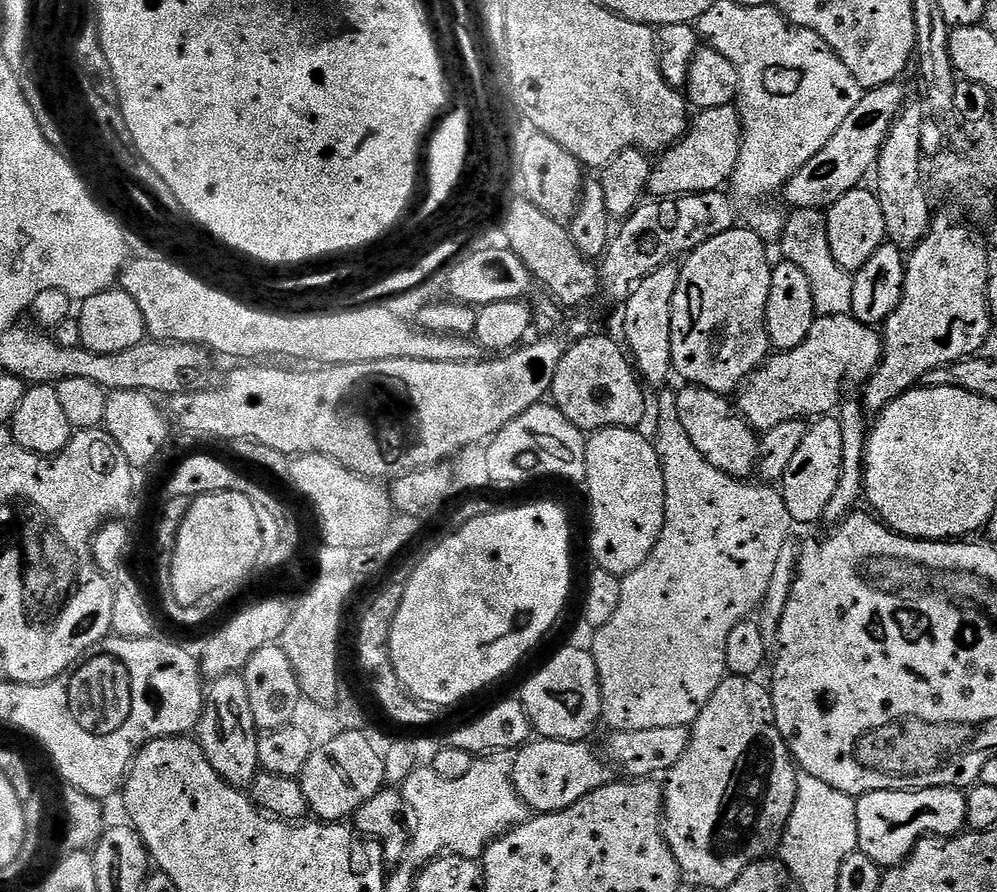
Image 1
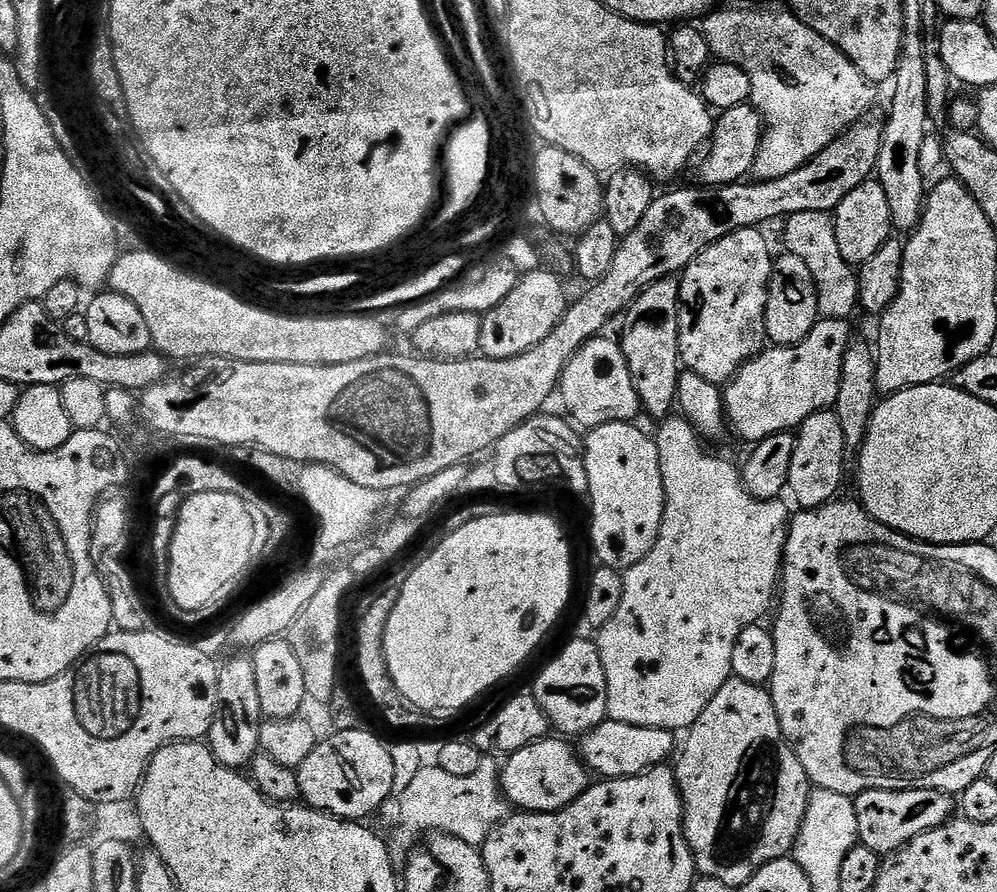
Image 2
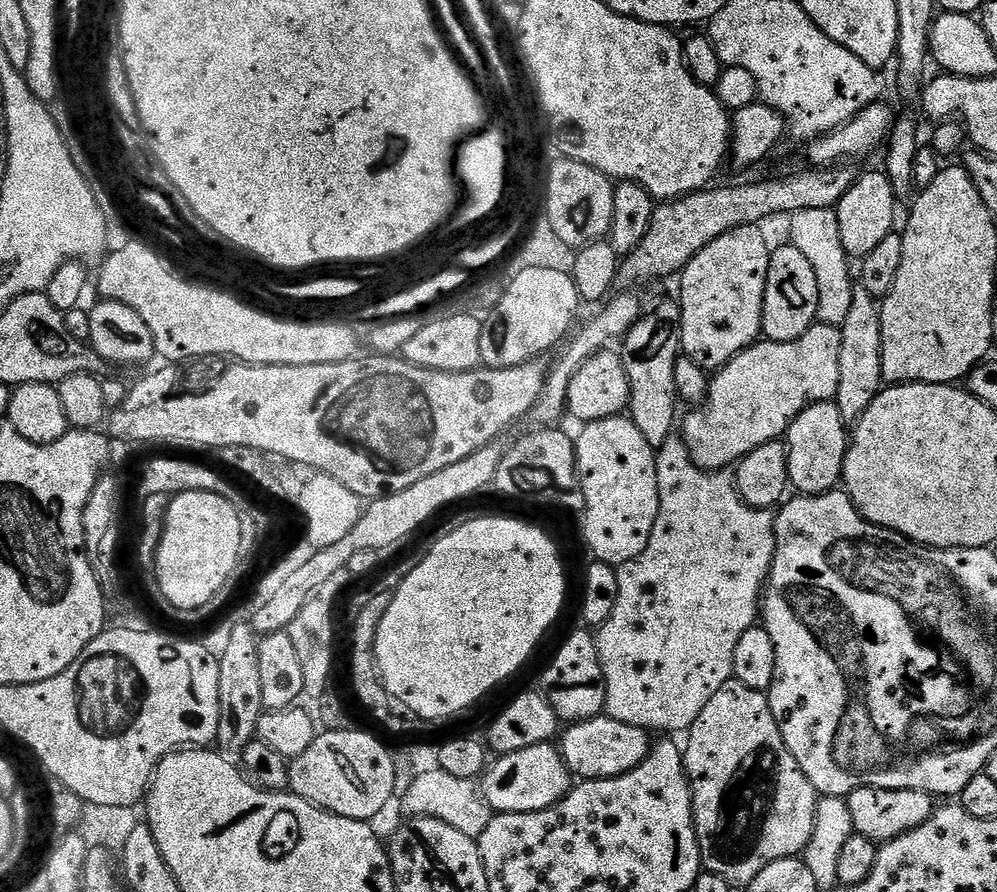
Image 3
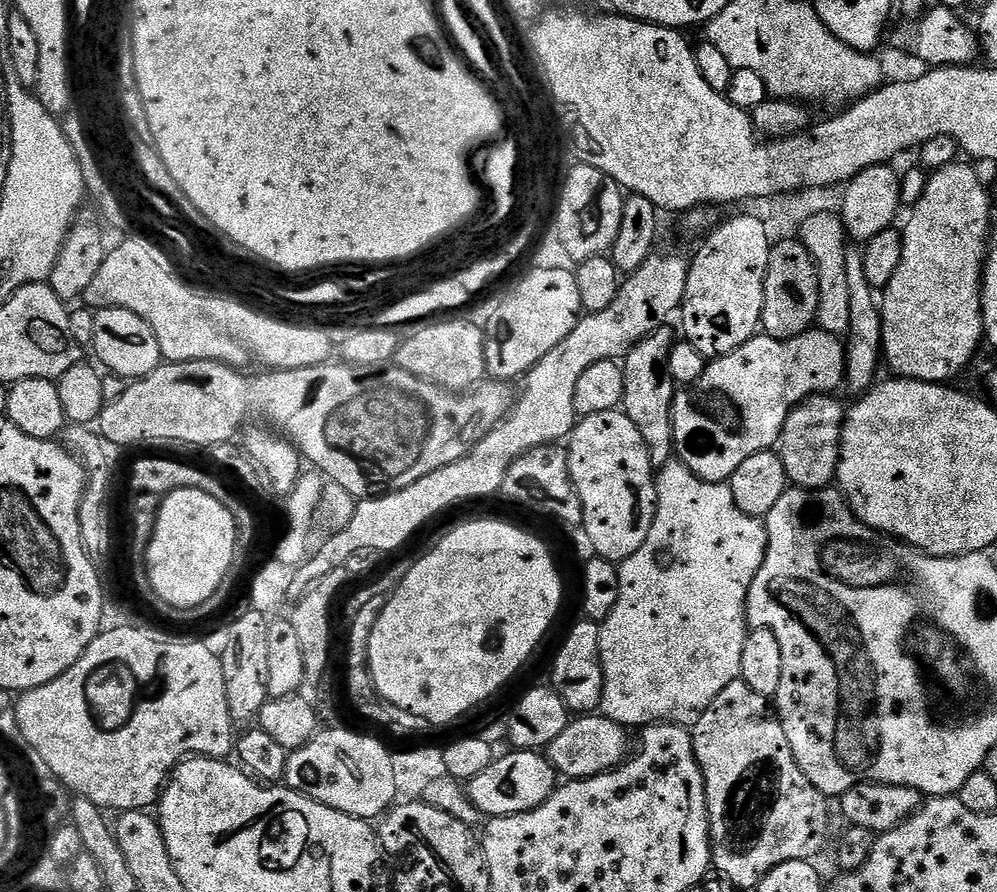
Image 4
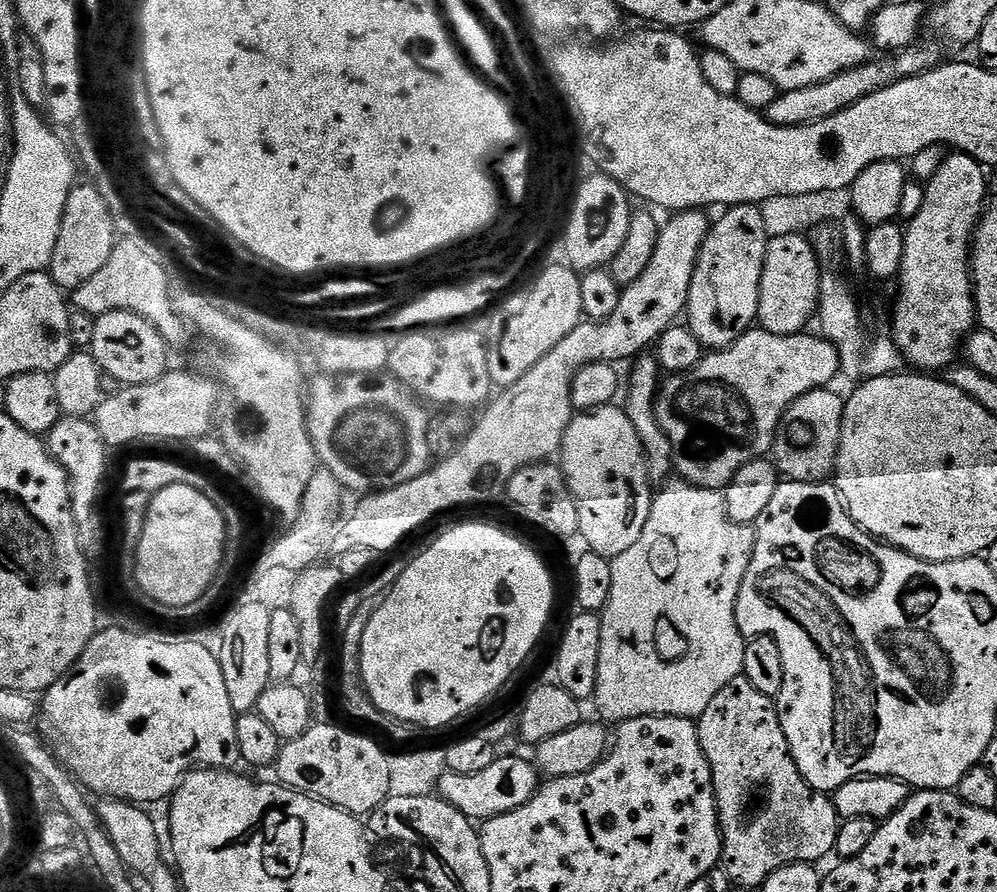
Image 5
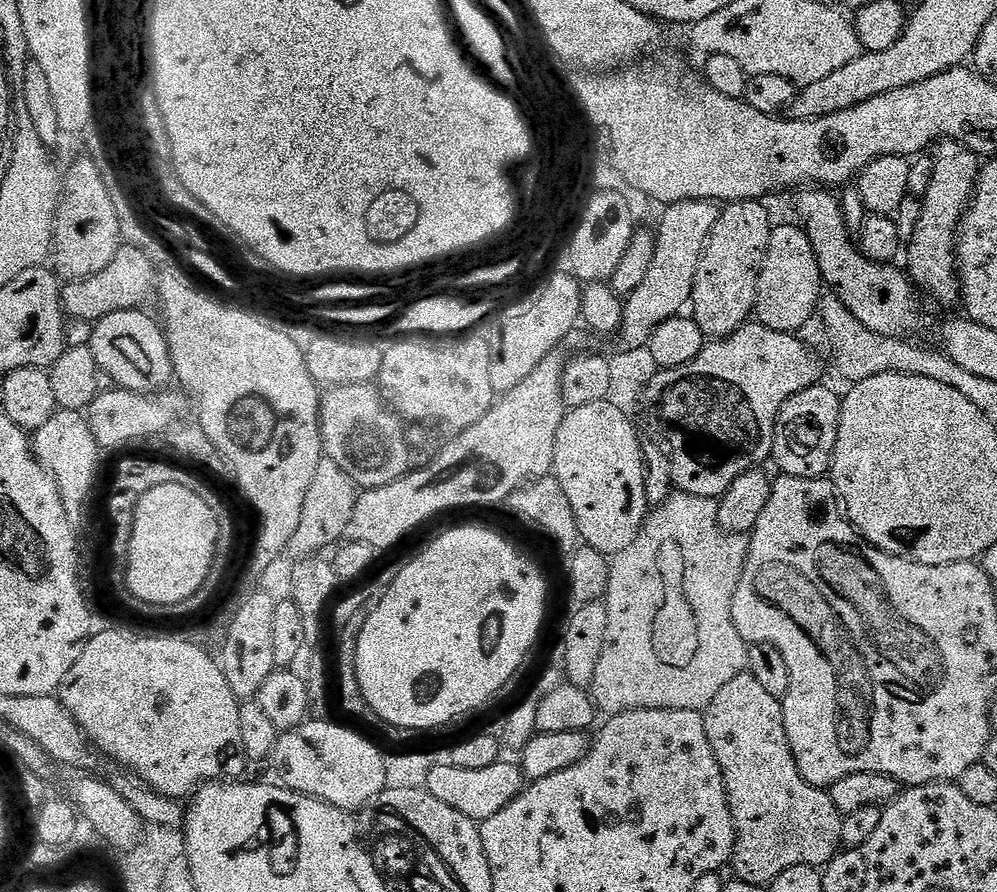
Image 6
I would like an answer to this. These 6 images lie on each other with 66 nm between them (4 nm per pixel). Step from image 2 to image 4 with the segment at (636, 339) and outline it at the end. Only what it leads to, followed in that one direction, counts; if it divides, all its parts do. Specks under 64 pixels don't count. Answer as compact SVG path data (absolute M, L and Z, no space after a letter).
M671 327L655 328L642 342L629 350L622 361L624 370L624 399L622 410L638 426L642 442L646 442L653 469L660 469L667 460L673 459L672 446L672 399L676 397L678 385L668 372L674 337Z

